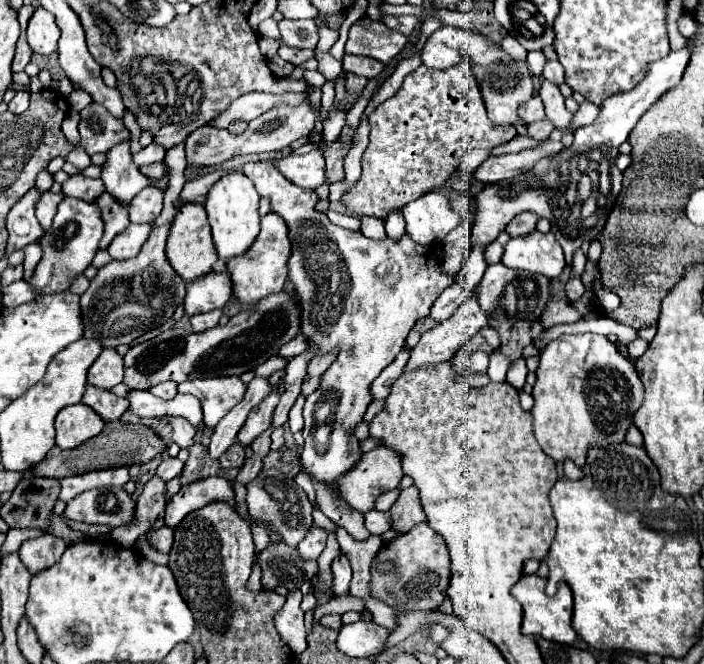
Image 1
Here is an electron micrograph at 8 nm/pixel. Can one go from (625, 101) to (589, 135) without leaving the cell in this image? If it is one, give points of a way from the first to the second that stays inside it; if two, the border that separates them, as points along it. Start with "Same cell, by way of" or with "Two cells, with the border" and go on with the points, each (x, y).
Same cell, by way of (599, 139)

